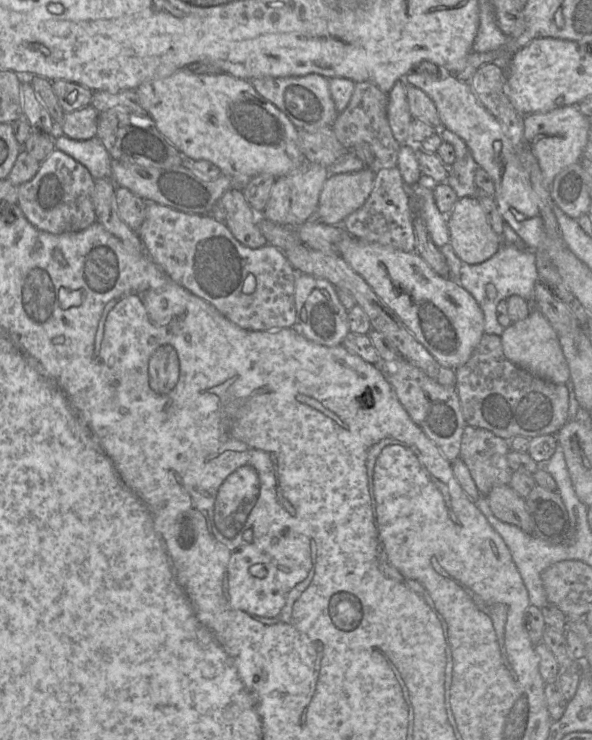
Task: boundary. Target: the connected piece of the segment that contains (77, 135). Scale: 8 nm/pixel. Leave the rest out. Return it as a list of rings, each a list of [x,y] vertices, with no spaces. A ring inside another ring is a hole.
[[[92,105],[65,113],[60,132],[73,140],[89,140],[97,134],[98,115]]]

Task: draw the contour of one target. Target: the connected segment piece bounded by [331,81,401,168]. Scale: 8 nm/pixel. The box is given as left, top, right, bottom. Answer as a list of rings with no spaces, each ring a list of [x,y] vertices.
[[[357,82],[348,106],[338,114],[331,125],[337,139],[347,149],[352,149],[360,143],[369,144],[378,168],[395,167],[401,148],[401,144],[393,136],[387,117],[387,107],[388,93],[381,91],[372,82]]]

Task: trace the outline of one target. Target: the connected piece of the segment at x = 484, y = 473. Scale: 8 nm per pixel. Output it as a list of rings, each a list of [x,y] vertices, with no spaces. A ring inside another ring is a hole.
[[[466,425],[461,440],[460,455],[470,471],[480,496],[487,496],[497,485],[509,485],[511,470],[507,455],[510,442],[491,431]]]

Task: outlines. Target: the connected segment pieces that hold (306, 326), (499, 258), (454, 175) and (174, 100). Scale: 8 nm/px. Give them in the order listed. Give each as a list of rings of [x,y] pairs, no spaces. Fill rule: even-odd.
[[[302,272],[296,273],[295,306],[295,327],[312,342],[327,347],[335,347],[341,345],[350,332],[348,310],[340,302],[335,286],[324,278]]]
[[[501,243],[498,251],[488,260],[480,264],[462,263],[459,284],[466,289],[479,304],[484,314],[484,332],[487,334],[501,335],[503,327],[497,320],[496,309],[500,301],[506,300],[511,295],[518,295],[527,301],[534,297],[534,287],[539,281],[536,268],[534,250],[529,248],[519,249],[510,243]],[[488,283],[495,285],[496,297],[489,299],[485,286]]]
[[[440,129],[438,131],[442,140],[454,148],[456,159],[449,167],[449,176],[446,180],[458,198],[475,196],[477,186],[474,181],[475,172],[480,166],[475,162],[466,143],[455,133]]]
[[[187,68],[165,78],[151,79],[136,88],[142,107],[153,119],[160,133],[186,159],[208,160],[232,178],[253,178],[267,173],[275,178],[298,170],[305,162],[300,148],[298,128],[273,103],[262,97],[253,84],[228,73],[194,74]]]

